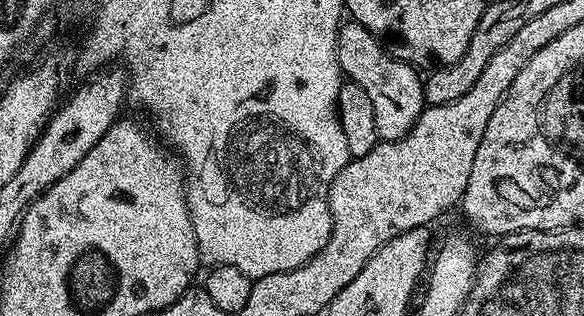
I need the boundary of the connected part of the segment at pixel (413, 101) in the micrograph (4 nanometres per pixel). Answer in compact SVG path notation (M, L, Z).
M351 20L345 21L336 34L336 55L340 61L341 75L347 81L357 82L366 88L366 96L370 96L370 104L374 104L377 139L393 142L405 138L426 105L424 83L421 75L416 75L417 67L411 61L396 57L386 49L381 39L362 28L362 24Z

